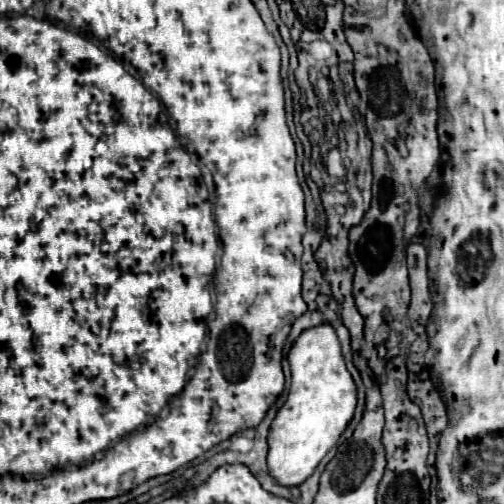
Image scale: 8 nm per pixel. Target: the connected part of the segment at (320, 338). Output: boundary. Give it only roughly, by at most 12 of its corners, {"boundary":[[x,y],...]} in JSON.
{"boundary":[[329,324],[287,360],[267,462],[297,486],[345,432],[357,390]]}

